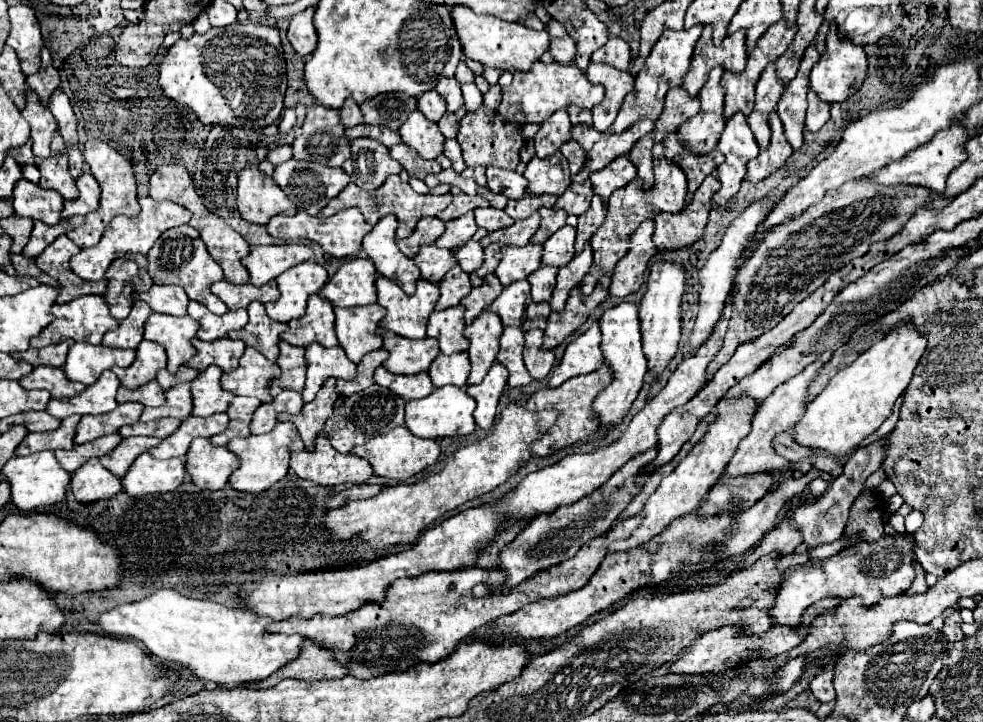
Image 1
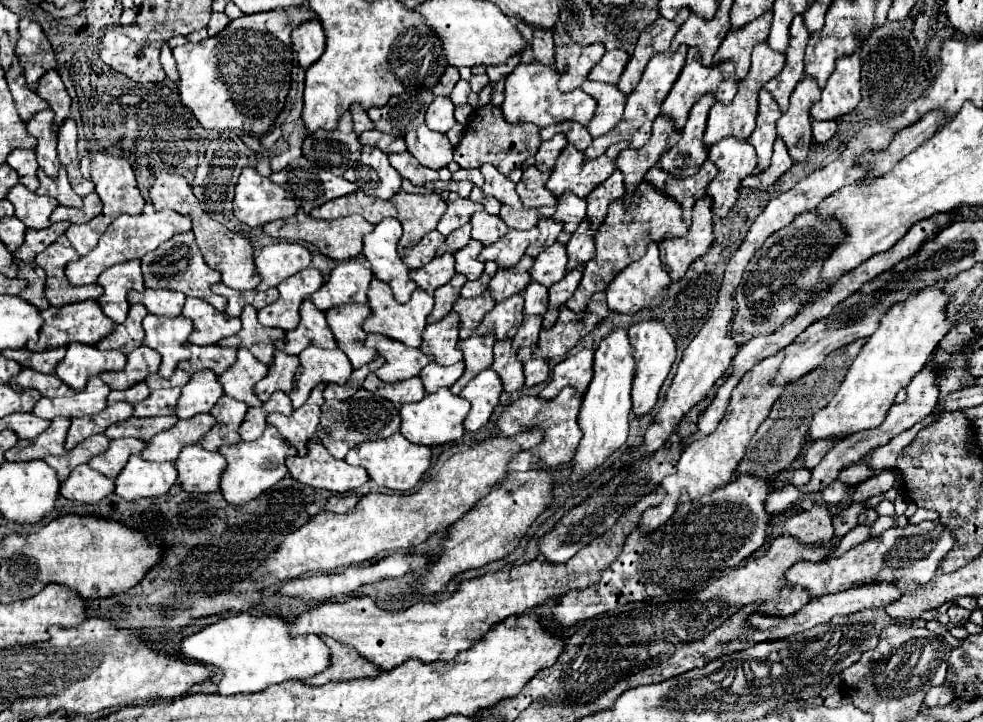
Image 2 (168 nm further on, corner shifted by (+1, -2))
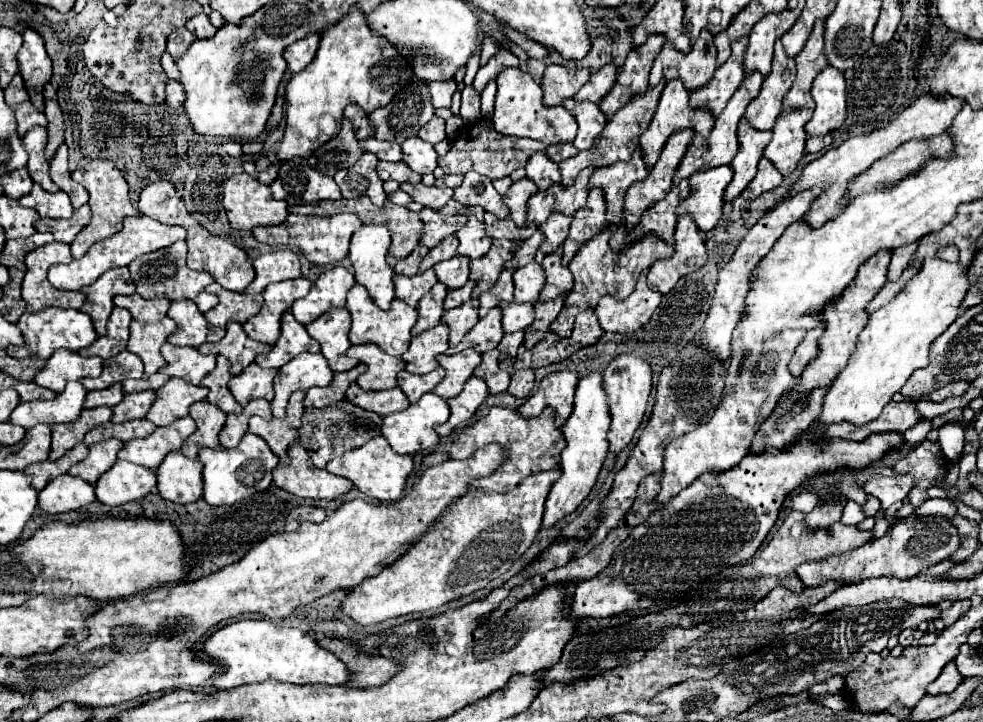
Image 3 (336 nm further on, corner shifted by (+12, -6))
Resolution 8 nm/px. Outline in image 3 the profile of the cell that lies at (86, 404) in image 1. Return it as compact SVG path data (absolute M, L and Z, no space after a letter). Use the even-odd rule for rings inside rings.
M69 382L63 390L63 394L57 394L55 400L37 400L37 402L19 402L17 408L11 412L9 422L15 426L21 426L25 430L37 426L39 422L43 424L59 424L59 422L73 422L79 418L81 410L83 410L83 402L85 402L87 390L79 384L79 382Z

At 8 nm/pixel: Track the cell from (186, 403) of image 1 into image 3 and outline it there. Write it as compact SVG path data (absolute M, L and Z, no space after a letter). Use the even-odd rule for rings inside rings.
M143 390L143 392L133 392L123 396L123 400L117 406L113 406L111 422L127 422L135 418L145 418L147 408L151 408L153 400L155 400L153 390Z

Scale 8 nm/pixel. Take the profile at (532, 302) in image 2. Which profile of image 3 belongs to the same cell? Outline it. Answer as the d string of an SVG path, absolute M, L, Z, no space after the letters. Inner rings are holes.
M507 304L503 306L503 316L501 316L501 324L503 324L503 332L511 334L511 332L519 332L519 330L527 330L533 324L533 304Z

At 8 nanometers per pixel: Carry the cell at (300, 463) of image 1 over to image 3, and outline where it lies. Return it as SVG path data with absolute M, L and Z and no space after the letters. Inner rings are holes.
M297 442L287 450L287 454L291 462L277 464L273 470L273 482L281 490L313 500L335 500L353 488L347 478L331 476L327 470L315 468L311 464L309 452Z

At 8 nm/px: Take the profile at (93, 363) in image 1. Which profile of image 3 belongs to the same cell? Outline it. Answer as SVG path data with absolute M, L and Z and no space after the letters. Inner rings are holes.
M55 350L47 360L45 368L37 372L33 382L41 388L49 388L53 392L63 392L69 380L79 380L85 376L101 374L101 358L83 358L71 350Z

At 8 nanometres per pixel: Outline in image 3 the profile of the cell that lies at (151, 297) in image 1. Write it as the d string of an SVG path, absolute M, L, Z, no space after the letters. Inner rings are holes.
M137 294L115 296L113 302L115 302L115 306L129 310L133 320L137 320L137 322L159 322L159 320L163 320L167 316L167 310L169 310L169 304L171 304L167 298L145 300Z

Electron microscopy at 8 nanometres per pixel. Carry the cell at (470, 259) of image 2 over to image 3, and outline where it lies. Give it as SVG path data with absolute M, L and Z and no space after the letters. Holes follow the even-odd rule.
M455 256L447 262L439 262L433 270L437 274L437 280L449 290L461 288L469 280L469 260L465 256Z

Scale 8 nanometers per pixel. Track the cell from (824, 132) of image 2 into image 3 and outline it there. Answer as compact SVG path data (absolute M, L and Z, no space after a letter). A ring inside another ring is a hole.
M831 134L827 136L809 136L807 138L807 152L821 152L831 144Z

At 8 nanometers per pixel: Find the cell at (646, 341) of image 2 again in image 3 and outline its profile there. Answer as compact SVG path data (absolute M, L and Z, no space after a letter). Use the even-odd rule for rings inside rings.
M623 354L605 368L603 388L607 392L607 404L609 404L609 416L611 416L611 428L607 432L607 442L609 442L609 450L613 454L619 454L631 442L635 430L643 422L647 398L651 392L651 366L637 356Z

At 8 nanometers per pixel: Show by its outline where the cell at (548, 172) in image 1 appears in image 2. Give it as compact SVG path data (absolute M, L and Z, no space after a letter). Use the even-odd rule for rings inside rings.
M528 166L522 174L522 180L516 184L518 196L522 198L524 208L540 208L540 206L556 206L554 194L546 188L546 180L550 172L540 172L536 166Z

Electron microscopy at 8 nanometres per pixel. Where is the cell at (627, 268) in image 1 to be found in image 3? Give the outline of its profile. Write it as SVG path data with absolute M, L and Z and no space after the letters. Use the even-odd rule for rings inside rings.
M643 272L643 276L639 276L637 280L633 294L627 300L615 302L615 298L605 296L599 300L595 308L595 316L605 332L615 332L615 334L635 332L649 322L659 302L661 302L661 294L649 290Z

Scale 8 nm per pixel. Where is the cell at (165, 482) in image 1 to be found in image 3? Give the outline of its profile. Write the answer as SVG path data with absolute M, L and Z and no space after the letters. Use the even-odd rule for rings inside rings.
M117 460L95 484L95 494L101 504L121 506L131 500L139 500L149 492L155 492L155 472L131 462Z

